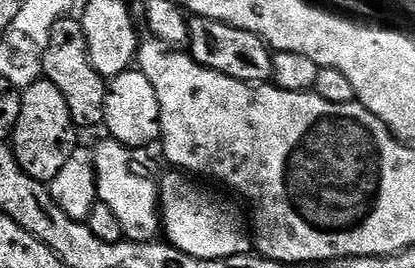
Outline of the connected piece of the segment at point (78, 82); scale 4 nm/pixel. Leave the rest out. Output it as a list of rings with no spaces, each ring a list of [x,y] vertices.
[[[77,16],[62,17],[52,27],[50,45],[44,51],[42,60],[42,77],[53,83],[56,91],[60,91],[60,95],[64,95],[70,119],[79,130],[94,129],[97,125],[99,128],[103,124],[108,81],[98,74],[96,67],[92,67],[84,27]]]

